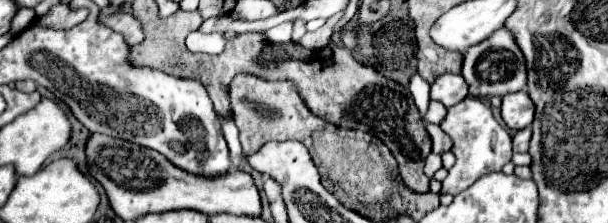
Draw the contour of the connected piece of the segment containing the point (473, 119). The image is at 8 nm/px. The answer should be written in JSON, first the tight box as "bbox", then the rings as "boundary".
{"bbox":[441,97,511,195],"boundary":[[[465,97],[457,105],[447,109],[447,117],[441,123],[441,129],[451,137],[453,147],[451,153],[455,155],[455,165],[449,169],[449,175],[443,179],[443,189],[441,193],[457,195],[465,191],[469,185],[473,185],[479,177],[501,171],[507,161],[511,161],[511,135],[505,127],[501,127],[493,113],[491,107],[487,107],[483,101],[477,97]]]}

